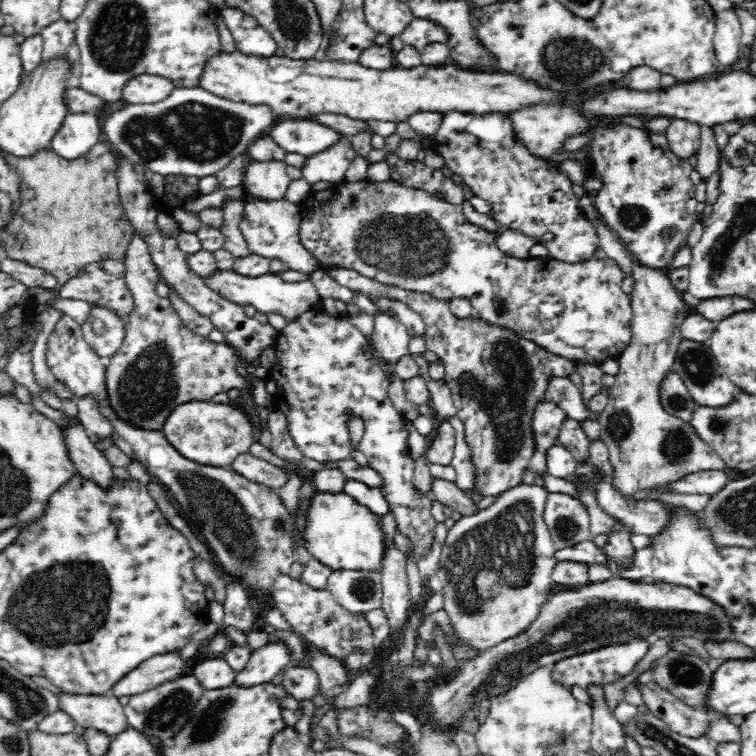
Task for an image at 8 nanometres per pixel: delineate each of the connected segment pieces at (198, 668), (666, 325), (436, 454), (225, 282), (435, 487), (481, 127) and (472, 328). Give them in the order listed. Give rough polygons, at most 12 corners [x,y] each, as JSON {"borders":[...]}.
{"borders":[[[221,655],[193,665],[190,674],[204,691],[234,683],[234,672]],[[632,262],[631,338],[599,414],[616,493],[724,470],[661,384],[691,313]],[[437,421],[424,456],[432,464],[451,464],[456,431]],[[216,271],[205,283],[226,300],[287,323],[318,308],[311,277]],[[433,479],[436,500],[464,516],[478,502],[455,482]],[[500,112],[442,113],[430,142],[490,216],[548,256],[599,247],[573,183]],[[346,269],[370,300],[422,316],[476,467],[474,490],[518,486],[532,410],[576,362],[449,301]]]}

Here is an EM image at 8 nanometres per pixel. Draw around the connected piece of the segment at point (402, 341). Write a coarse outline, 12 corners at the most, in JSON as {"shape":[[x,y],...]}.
{"shape":[[377,314],[371,342],[385,362],[408,354],[410,333],[394,315]]}

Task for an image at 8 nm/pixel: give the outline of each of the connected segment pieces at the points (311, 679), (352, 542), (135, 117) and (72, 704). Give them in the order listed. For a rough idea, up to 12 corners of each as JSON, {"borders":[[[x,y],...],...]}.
{"borders":[[[286,668],[280,684],[288,696],[310,700],[320,688],[312,668]],[[318,492],[306,549],[331,570],[381,574],[382,516]],[[198,86],[101,120],[130,162],[216,175],[283,121]],[[59,694],[76,724],[115,737],[131,728],[112,694]]]}

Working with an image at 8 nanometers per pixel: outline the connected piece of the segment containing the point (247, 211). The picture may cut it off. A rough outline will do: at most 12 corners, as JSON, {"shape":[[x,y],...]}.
{"shape":[[245,203],[239,229],[254,254],[285,270],[319,266],[300,243],[297,203]]}

